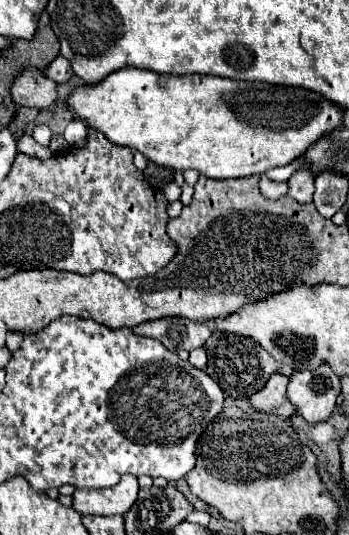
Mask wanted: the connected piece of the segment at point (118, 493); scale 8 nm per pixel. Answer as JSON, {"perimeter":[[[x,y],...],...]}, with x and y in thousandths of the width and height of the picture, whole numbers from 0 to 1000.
{"perimeter":[[[352,888],[318,914],[221,914],[209,951],[232,963],[358,963],[393,936],[398,899],[387,888]]]}

